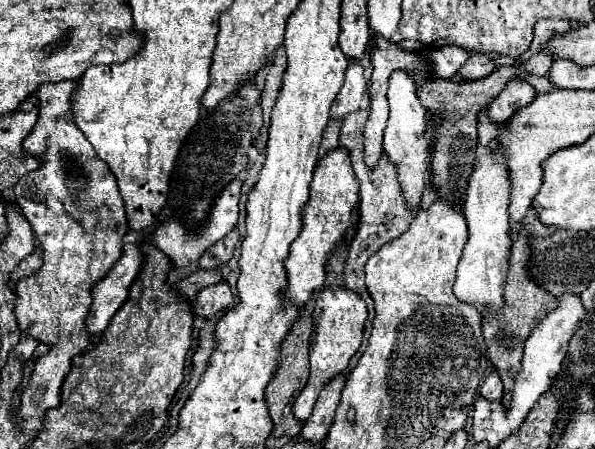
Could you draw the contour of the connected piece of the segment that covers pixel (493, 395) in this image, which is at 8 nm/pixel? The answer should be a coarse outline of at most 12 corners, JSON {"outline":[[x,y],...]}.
{"outline":[[497,371],[485,379],[479,393],[489,401],[501,401],[503,383]]}

